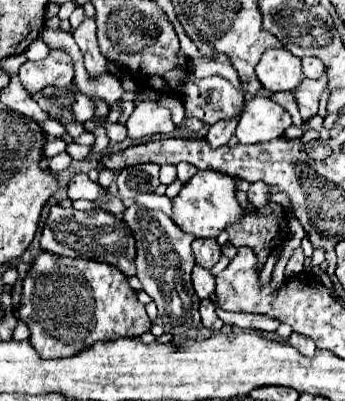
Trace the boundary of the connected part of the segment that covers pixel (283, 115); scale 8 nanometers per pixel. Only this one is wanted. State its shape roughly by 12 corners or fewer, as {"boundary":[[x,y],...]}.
{"boundary":[[267,97],[245,103],[235,135],[263,143],[283,135],[291,115]]}

